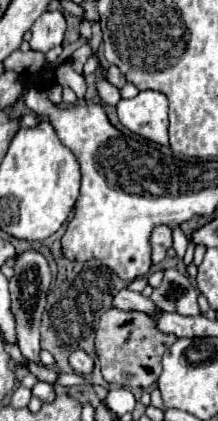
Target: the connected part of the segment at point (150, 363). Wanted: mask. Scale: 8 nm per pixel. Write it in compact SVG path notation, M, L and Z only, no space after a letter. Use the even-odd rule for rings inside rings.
M120 309L106 311L100 317L100 323L96 329L96 355L102 365L102 377L108 383L142 387L142 389L156 385L162 373L160 359L176 339L178 339L176 335L166 335L158 331L154 319L148 317L146 313L120 311Z

